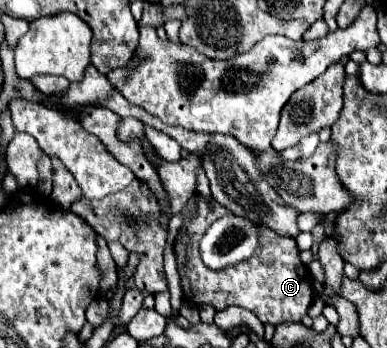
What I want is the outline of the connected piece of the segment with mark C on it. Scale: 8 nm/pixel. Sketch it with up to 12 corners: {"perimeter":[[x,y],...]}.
{"perimeter":[[195,195],[175,259],[183,299],[301,321],[313,277],[295,239],[259,229],[249,259],[213,271],[199,241],[231,211]]}

